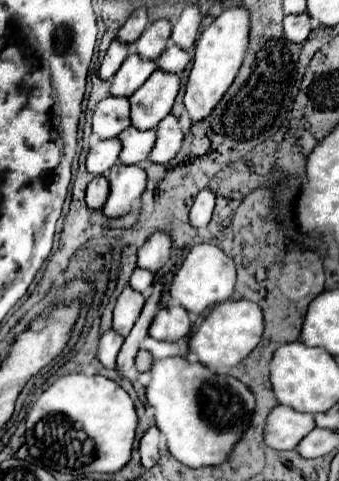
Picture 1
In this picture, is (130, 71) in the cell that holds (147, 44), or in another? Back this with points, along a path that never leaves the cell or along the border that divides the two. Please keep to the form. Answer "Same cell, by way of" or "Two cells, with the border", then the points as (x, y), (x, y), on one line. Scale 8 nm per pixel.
Two cells, with the border (137, 53), (141, 58), (144, 58), (145, 60), (156, 61)

